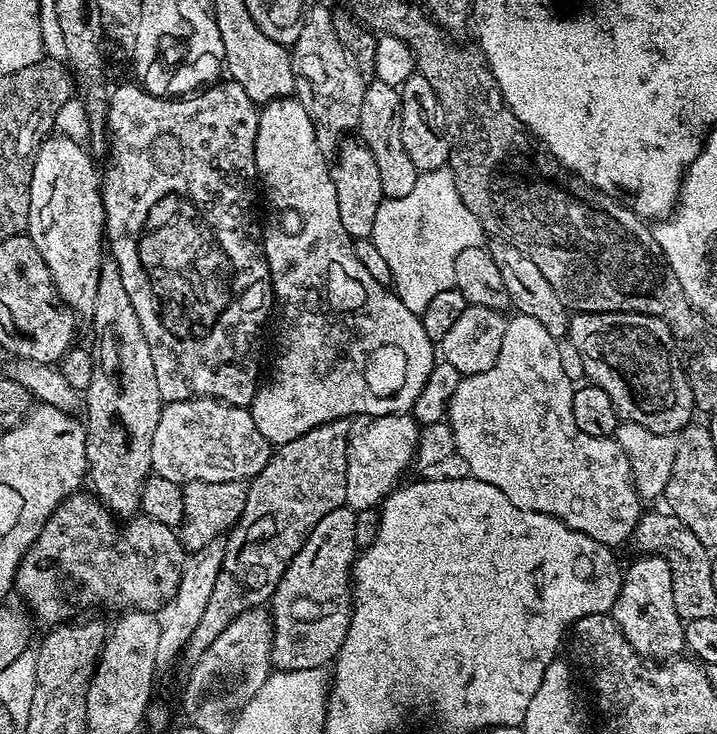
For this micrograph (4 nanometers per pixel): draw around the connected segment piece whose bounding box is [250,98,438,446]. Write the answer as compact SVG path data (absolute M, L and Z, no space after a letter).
M283 98L277 100L271 100L265 103L263 107L259 109L258 115L260 121L258 122L258 130L256 131L256 174L259 183L262 185L262 192L268 195L268 216L266 212L266 223L262 228L262 239L264 242L264 257L268 263L268 269L270 270L270 278L272 279L272 295L274 297L275 307L280 307L280 345L276 348L276 361L272 364L272 373L267 376L266 379L257 387L256 397L252 400L250 405L250 411L254 418L254 426L258 426L258 434L262 434L262 438L266 438L269 444L273 446L279 446L290 442L294 438L298 438L302 434L306 434L310 430L314 430L318 426L322 426L326 422L331 420L342 420L351 417L351 412L354 412L357 417L362 416L384 416L394 415L396 413L411 413L414 408L417 407L418 401L426 392L429 387L432 378L432 368L438 360L437 353L434 351L434 342L426 334L424 329L423 319L417 313L406 310L406 306L402 306L402 302L396 297L395 291L391 287L380 284L370 276L370 271L362 266L362 262L355 256L355 250L353 248L353 237L346 234L346 226L342 226L342 218L338 218L338 194L334 194L334 182L332 181L332 170L330 167L329 157L318 146L318 138L316 137L316 131L314 130L314 122L310 118L310 114L306 114L306 110L300 104L300 101L295 98Z

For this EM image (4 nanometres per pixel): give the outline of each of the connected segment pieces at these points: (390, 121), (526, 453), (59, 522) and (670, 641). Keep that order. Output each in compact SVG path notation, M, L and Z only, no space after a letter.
M373 79L365 87L358 136L370 154L374 154L374 162L378 162L378 174L382 174L385 197L390 200L406 198L406 194L414 190L418 173L414 162L410 162L410 154L406 154L406 146L402 146L402 102L399 88L386 86L386 82L378 79Z
M519 314L513 315L513 317L513 320L512 318L509 319L504 325L502 350L498 350L498 358L494 362L494 366L490 366L490 370L486 370L482 374L466 376L455 381L452 397L448 402L446 423L452 428L454 442L456 443L456 456L459 459L464 459L464 464L468 467L465 469L471 475L482 482L490 482L490 486L498 486L498 490L502 490L502 494L506 494L506 498L510 498L510 502L514 502L514 506L518 506L522 510L534 510L542 514L550 514L566 526L573 528L574 531L586 534L590 538L609 546L617 546L616 544L622 543L623 540L625 542L631 541L632 531L635 530L636 523L639 522L642 515L642 501L632 484L630 464L626 454L622 454L622 446L618 446L615 438L606 436L590 438L590 434L582 434L582 430L578 430L572 413L574 383L572 384L567 370L564 369L564 360L560 357L559 346L556 345L559 344L557 337L552 336L550 330L546 330L546 326L542 326L542 322L538 322L535 318Z
M71 495L52 511L52 517L44 524L44 531L29 546L22 562L16 567L15 595L24 599L23 607L30 613L31 619L43 626L67 624L87 613L84 612L87 608L159 613L166 602L174 598L186 563L186 549L180 542L177 529L137 514L125 523L128 525L121 532L112 532L113 517L104 505L95 495L84 495Z
M640 554L632 565L625 567L620 581L620 593L610 615L618 622L626 642L649 662L663 662L679 657L685 651L684 625L674 606L672 571L664 556Z

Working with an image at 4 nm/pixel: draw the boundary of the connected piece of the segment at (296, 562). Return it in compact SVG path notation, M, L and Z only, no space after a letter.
M347 506L330 510L294 554L290 566L282 574L276 593L270 601L272 617L271 667L277 672L324 668L335 661L352 617L352 565L358 555L356 548L357 513Z

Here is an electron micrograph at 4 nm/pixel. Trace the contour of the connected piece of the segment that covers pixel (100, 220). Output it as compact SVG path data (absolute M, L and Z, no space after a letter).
M52 134L41 143L36 151L34 170L30 178L30 218L27 236L32 239L38 254L46 262L56 287L56 293L65 304L77 314L91 313L94 298L98 294L98 274L102 253L106 248L106 221L104 219L104 197L102 195L102 176L96 173L96 164L91 160L89 149L68 136Z

